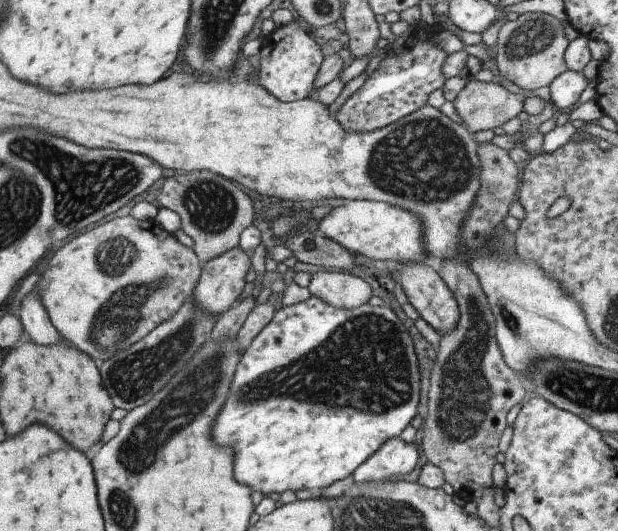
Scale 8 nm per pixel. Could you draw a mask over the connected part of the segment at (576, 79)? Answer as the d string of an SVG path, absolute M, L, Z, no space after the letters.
M565 70L563 74L557 75L548 86L550 102L556 112L567 112L579 100L581 92L587 86L587 80L581 72Z

